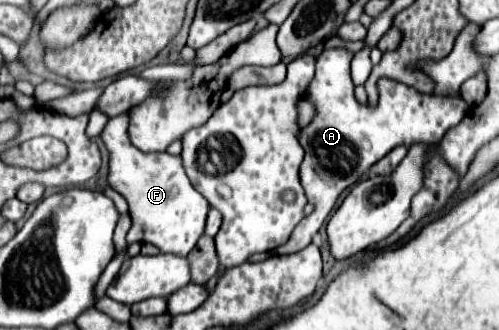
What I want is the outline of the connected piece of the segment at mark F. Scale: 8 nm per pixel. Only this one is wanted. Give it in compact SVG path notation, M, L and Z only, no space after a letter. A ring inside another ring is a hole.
M128 114L110 118L100 134L104 146L110 154L108 186L124 196L130 208L132 226L126 234L126 242L150 242L160 248L160 252L170 252L176 256L188 256L196 246L198 238L204 234L208 200L194 190L190 184L180 156L146 154L132 146L128 140Z

